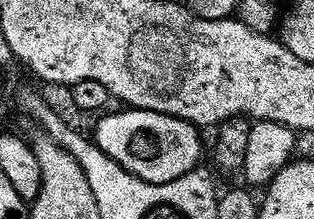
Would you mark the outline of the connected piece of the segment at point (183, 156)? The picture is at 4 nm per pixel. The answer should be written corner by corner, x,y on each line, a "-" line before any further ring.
119,110
123,111
117,112
116,115
111,115
112,113
104,114
98,120
100,123
95,127
93,142
110,159
117,161
117,165
125,168
134,178
140,179
143,183
165,185
166,183
172,183
181,177
185,177
189,172
196,170
202,164
199,162
203,159
203,139
199,136
202,135
200,128
196,127
195,124
186,123
177,117
169,117
168,115
153,113
152,111

